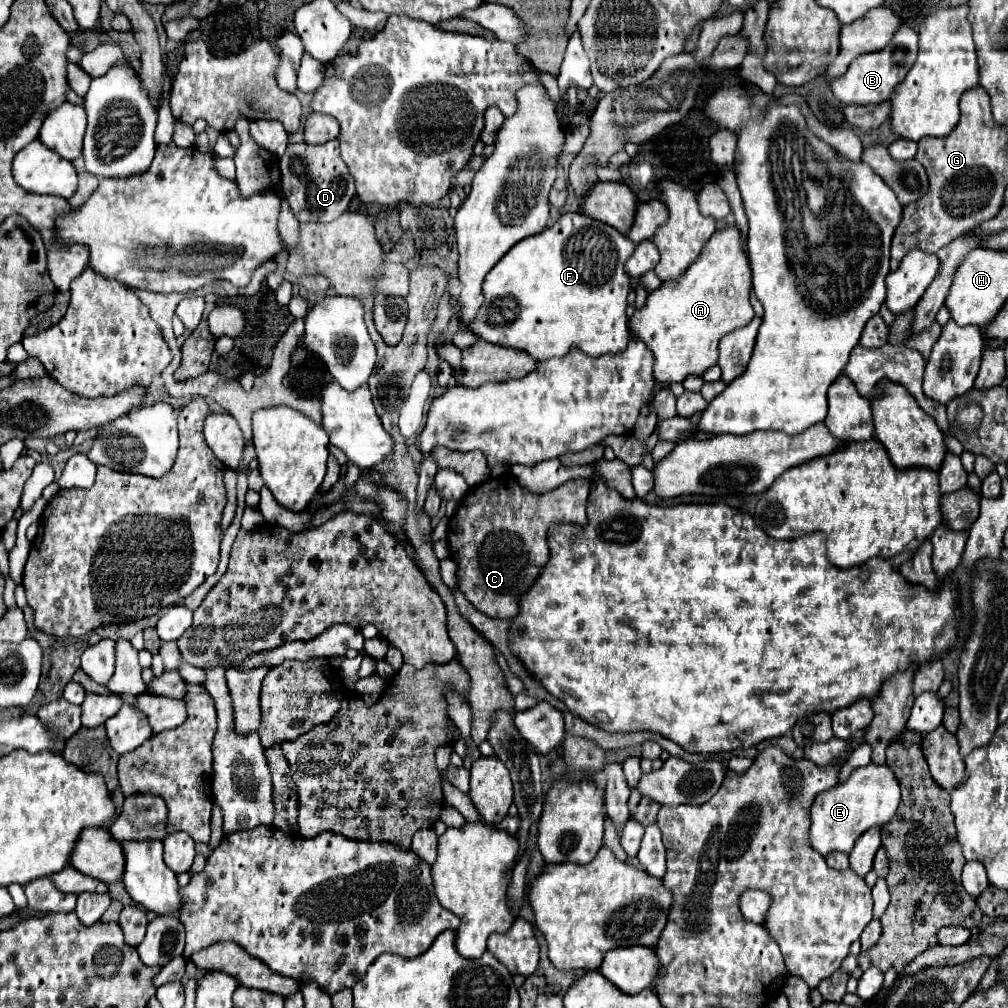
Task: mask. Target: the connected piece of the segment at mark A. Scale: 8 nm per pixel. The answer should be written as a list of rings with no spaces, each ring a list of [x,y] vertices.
[[[727,227],[723,231],[717,231],[705,243],[697,261],[693,261],[693,265],[689,265],[689,269],[681,277],[663,281],[661,287],[657,287],[653,293],[647,295],[645,305],[635,309],[633,317],[629,319],[629,331],[635,339],[645,341],[647,349],[653,351],[655,387],[671,387],[673,383],[683,383],[683,379],[689,375],[701,377],[709,367],[717,365],[719,339],[737,327],[745,327],[755,315],[749,303],[749,289],[751,289],[751,267],[747,255],[741,249],[741,235],[737,227]]]

